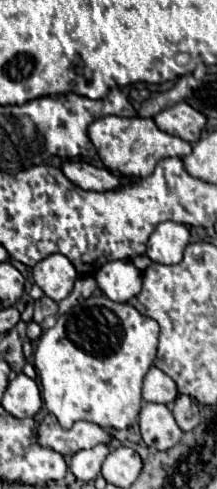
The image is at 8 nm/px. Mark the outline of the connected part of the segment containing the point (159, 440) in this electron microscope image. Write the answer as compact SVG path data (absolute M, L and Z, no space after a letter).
M143 403L139 413L139 427L147 447L159 451L171 449L171 445L177 445L183 437L183 431L179 425L175 425L171 411L165 405L157 403Z

